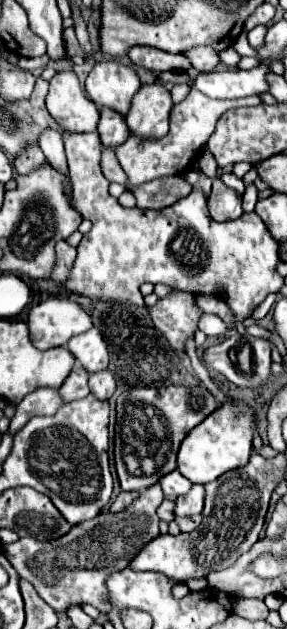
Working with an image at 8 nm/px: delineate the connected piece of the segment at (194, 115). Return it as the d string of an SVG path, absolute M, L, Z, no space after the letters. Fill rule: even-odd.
M192 89L182 103L172 107L170 131L166 137L162 137L160 141L146 141L146 139L138 139L138 137L130 135L124 145L116 147L116 157L132 185L142 185L152 179L166 177L166 175L184 175L190 169L192 161L204 149L208 137L214 133L216 121L228 109L250 107L250 105L258 105L258 103L262 103L262 101L256 95L254 97L250 95L246 99L210 99L210 97L202 95L200 91Z

